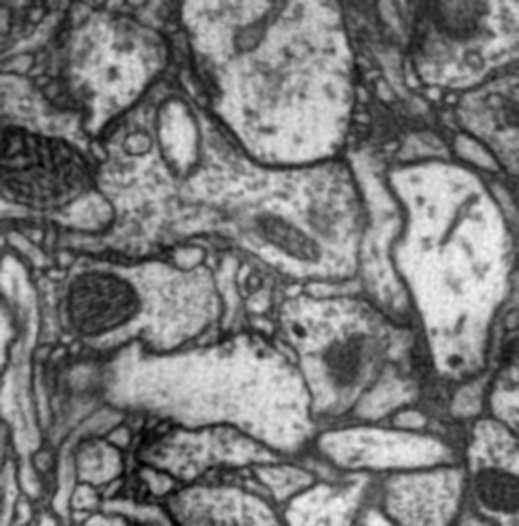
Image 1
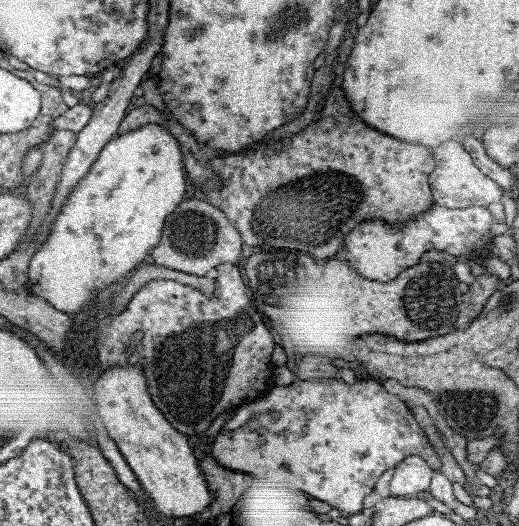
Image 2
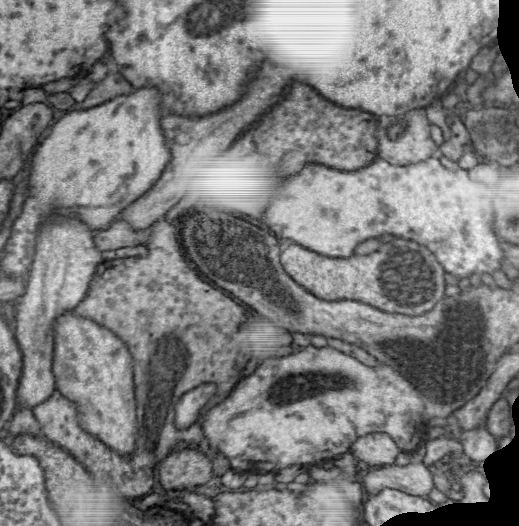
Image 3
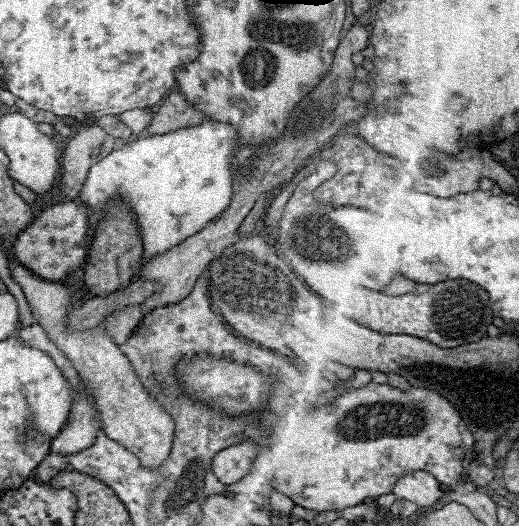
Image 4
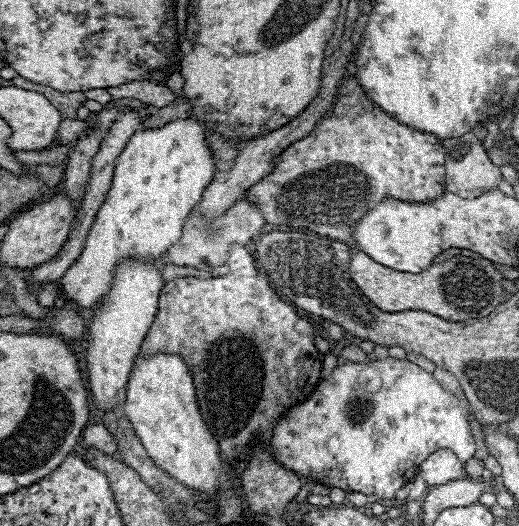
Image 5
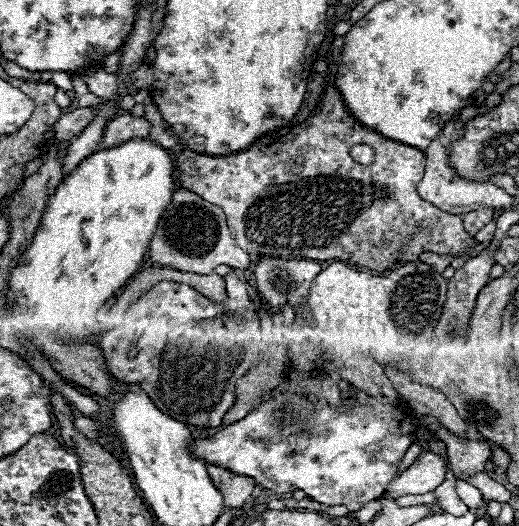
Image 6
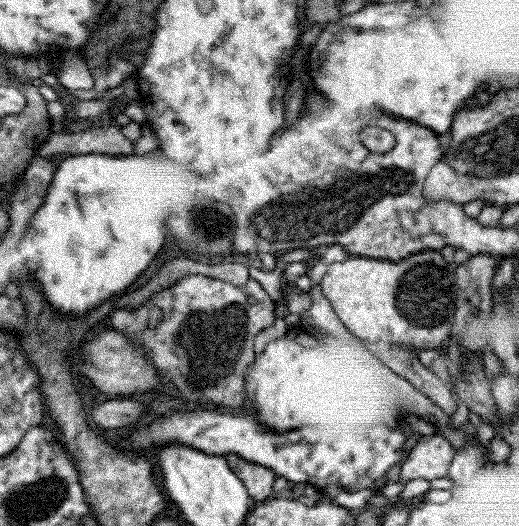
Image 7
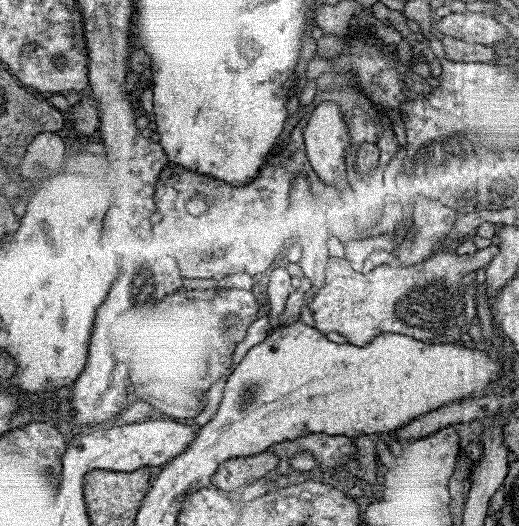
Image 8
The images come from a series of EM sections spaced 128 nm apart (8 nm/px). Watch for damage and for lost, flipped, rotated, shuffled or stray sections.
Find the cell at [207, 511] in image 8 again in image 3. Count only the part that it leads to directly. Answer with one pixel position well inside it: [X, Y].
[93, 367]

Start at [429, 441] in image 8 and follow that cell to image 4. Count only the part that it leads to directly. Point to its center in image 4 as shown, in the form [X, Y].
[424, 489]

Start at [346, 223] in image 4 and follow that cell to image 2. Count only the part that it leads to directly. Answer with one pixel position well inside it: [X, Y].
[380, 253]

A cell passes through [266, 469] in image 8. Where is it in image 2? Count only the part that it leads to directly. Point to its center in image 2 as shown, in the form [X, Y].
[229, 487]

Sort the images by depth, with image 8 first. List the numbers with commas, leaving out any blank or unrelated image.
8, 1, 7, 6, 2, 5, 3, 4

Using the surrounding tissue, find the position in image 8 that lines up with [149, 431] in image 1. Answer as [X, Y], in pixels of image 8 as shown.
[378, 433]

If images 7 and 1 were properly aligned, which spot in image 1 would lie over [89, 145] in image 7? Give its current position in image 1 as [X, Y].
[425, 143]

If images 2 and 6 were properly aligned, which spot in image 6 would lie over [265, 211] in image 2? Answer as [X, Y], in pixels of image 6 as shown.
[261, 211]

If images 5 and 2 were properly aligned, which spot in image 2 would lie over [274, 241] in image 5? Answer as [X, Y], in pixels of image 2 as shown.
[250, 251]

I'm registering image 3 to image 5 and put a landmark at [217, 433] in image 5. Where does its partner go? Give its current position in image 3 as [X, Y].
[144, 410]

